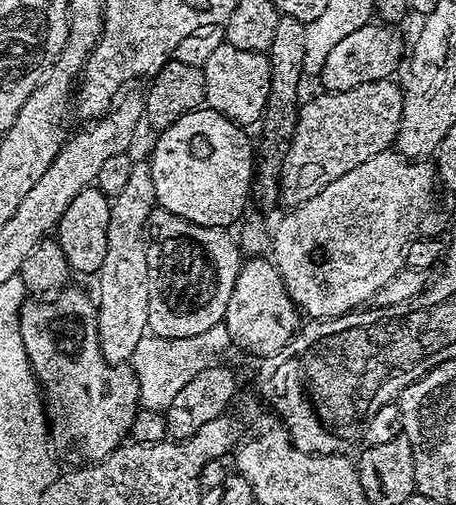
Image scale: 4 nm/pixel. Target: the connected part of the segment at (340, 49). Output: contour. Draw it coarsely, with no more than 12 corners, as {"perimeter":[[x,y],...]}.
{"perimeter":[[385,23],[351,31],[327,54],[326,93],[392,78],[407,49]]}

